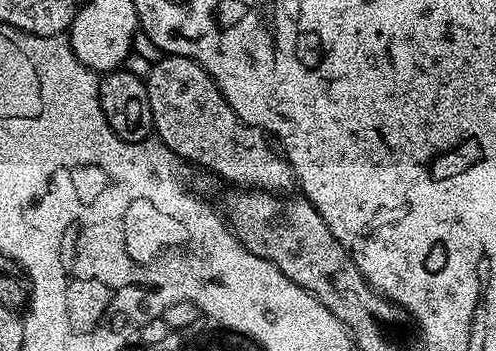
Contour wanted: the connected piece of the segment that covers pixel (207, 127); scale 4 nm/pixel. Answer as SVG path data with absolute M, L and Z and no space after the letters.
M165 55L158 63L150 66L149 74L145 79L145 88L147 97L151 101L151 117L156 138L165 143L167 149L171 149L178 159L186 164L194 163L205 171L214 171L219 178L233 183L229 185L237 189L274 193L289 193L294 190L295 180L291 165L280 150L275 149L270 136L257 127L242 123L235 109L227 105L219 85L215 85L213 78L195 61L182 55Z

